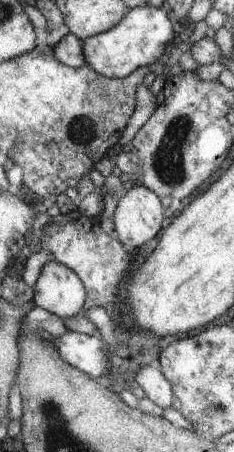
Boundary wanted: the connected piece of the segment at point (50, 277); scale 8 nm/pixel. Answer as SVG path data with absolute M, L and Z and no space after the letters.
M56 260L47 262L41 268L41 274L39 274L33 287L35 296L33 296L31 304L47 310L51 314L57 314L63 319L75 317L77 312L83 308L83 304L86 304L85 298L88 298L88 294L85 292L87 287L80 275Z

